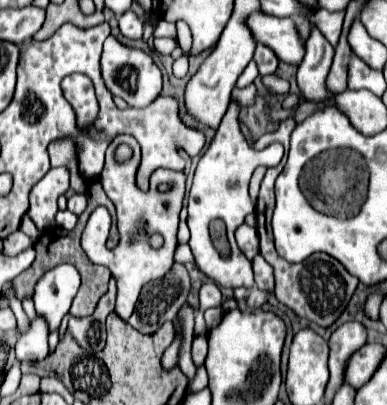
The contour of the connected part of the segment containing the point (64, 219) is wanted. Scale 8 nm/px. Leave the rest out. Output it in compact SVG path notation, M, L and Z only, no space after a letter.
M64 210L64 212L58 212L56 214L56 222L62 228L74 228L78 224L78 216L72 214L72 212L68 212L68 210Z

